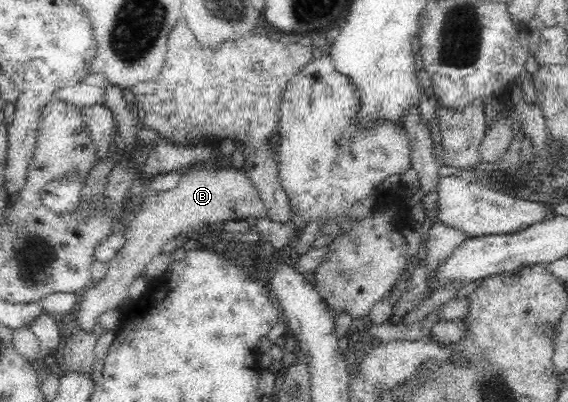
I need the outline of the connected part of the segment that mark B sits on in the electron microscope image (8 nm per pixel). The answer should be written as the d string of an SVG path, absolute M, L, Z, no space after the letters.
M203 164L191 165L184 174L181 175L178 185L168 191L157 192L151 188L147 188L143 197L144 201L139 206L129 222L129 227L124 233L125 242L121 250L107 263L107 271L101 281L93 283L89 288L82 292L82 298L79 302L79 310L75 316L75 324L80 332L89 332L93 334L95 326L99 322L102 314L109 309L118 309L118 304L124 298L129 299L128 290L133 281L143 272L145 265L154 257L162 253L164 244L179 236L195 234L203 229L207 230L207 226L217 225L225 221L249 221L254 223L255 220L266 218L266 208L258 190L255 186L251 186L246 174L237 169L213 170L203 168Z

